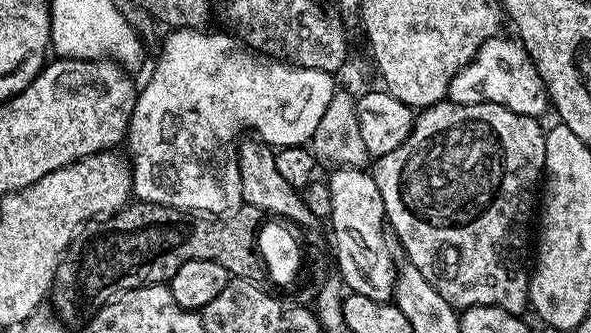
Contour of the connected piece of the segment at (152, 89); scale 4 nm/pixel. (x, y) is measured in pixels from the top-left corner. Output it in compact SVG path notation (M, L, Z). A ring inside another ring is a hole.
M177 28L166 33L168 36L163 40L163 49L159 52L159 61L156 62L155 69L152 70L151 77L147 80L147 85L144 88L142 85L138 89L135 98L135 109L127 127L125 148L131 151L129 167L131 169L133 192L142 203L164 204L166 208L181 208L192 214L210 214L212 217L219 218L224 214L234 213L245 200L245 193L241 190L241 174L239 173L239 158L237 155L237 141L244 135L242 132L246 128L255 128L254 135L262 140L264 144L271 145L272 149L275 150L306 145L310 141L311 135L317 130L317 125L321 122L321 117L325 115L325 109L329 106L329 102L333 102L333 94L337 90L337 84L335 84L336 77L325 70L300 68L298 64L256 54L242 40L232 35L230 31L207 31L203 28Z

